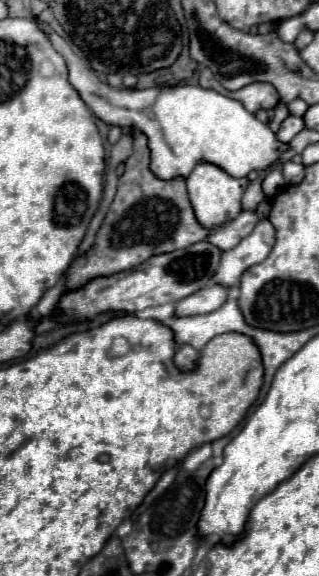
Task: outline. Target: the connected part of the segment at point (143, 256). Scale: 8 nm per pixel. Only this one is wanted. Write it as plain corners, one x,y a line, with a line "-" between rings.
135,131
133,135
133,155
125,161
125,173
119,177
117,195
105,215
101,229
97,231
93,247
71,261
63,293
85,287
85,283
89,283
89,279
97,279
97,275
113,275
117,271
133,269
153,255
185,249
199,241
209,241
219,249
229,251
243,237
247,237
259,221
255,211
241,211
241,215
237,215
233,223
225,223
225,227
205,231
205,227
201,227
201,223
197,223
197,217
193,215
185,179
157,179
157,175
153,175
153,171
149,169
147,137
141,135
141,131

